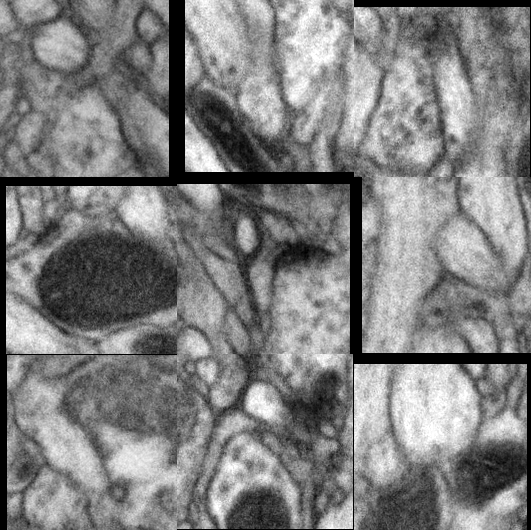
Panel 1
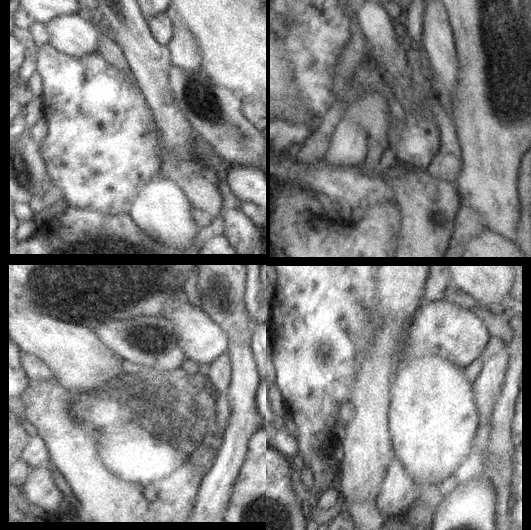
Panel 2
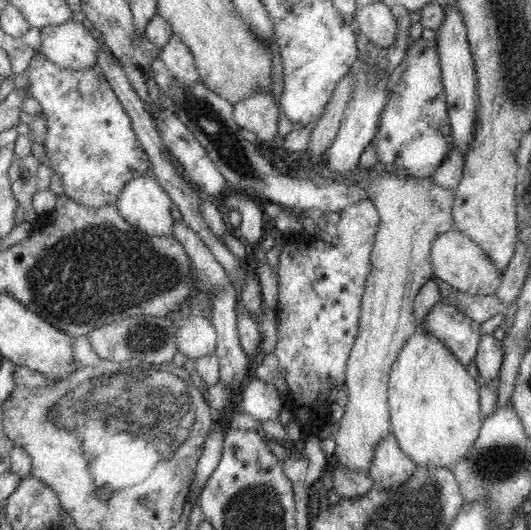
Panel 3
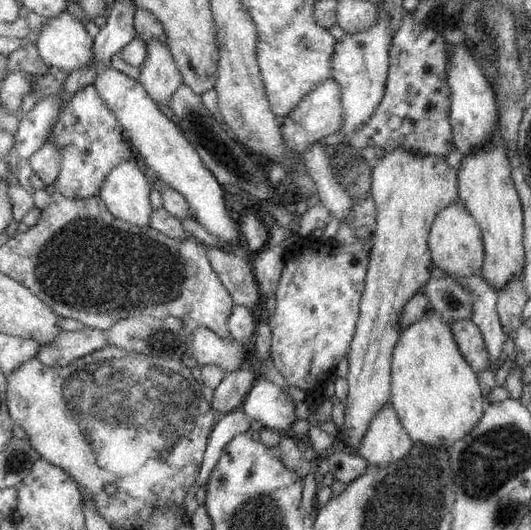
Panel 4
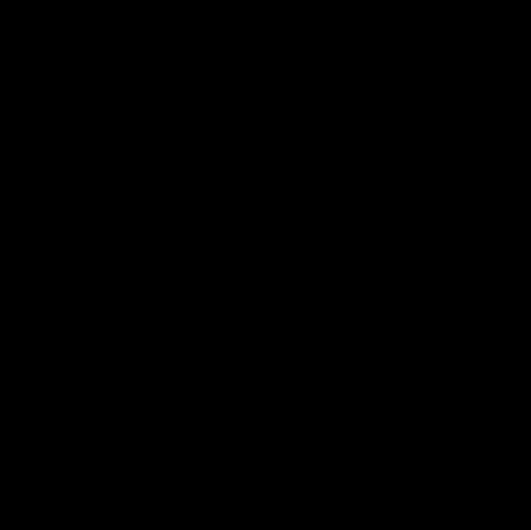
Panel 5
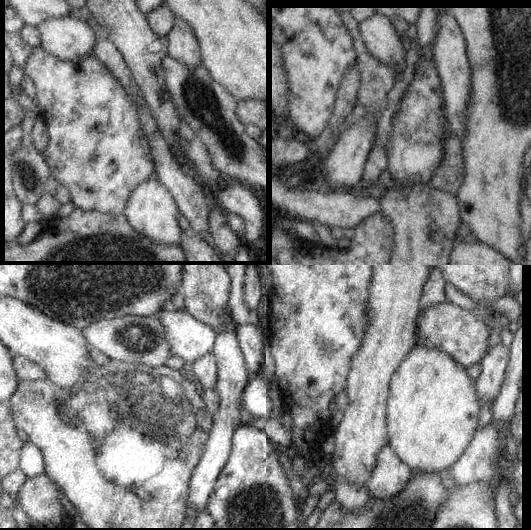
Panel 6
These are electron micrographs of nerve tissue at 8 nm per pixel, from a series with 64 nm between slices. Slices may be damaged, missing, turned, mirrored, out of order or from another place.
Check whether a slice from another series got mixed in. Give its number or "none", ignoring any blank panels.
none

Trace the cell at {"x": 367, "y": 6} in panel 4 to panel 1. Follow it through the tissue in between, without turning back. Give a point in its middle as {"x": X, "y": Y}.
{"x": 361, "y": 22}

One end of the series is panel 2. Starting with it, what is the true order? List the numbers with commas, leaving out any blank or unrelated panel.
2, 6, 3, 1, 4

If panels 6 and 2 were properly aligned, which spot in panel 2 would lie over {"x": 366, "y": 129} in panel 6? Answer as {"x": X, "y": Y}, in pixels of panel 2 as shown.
{"x": 365, "y": 107}

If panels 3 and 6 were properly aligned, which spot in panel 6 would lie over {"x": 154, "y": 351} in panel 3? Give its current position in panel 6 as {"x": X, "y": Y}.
{"x": 153, "y": 349}

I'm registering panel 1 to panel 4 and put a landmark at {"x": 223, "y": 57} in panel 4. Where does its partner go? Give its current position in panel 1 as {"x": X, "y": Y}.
{"x": 244, "y": 48}

